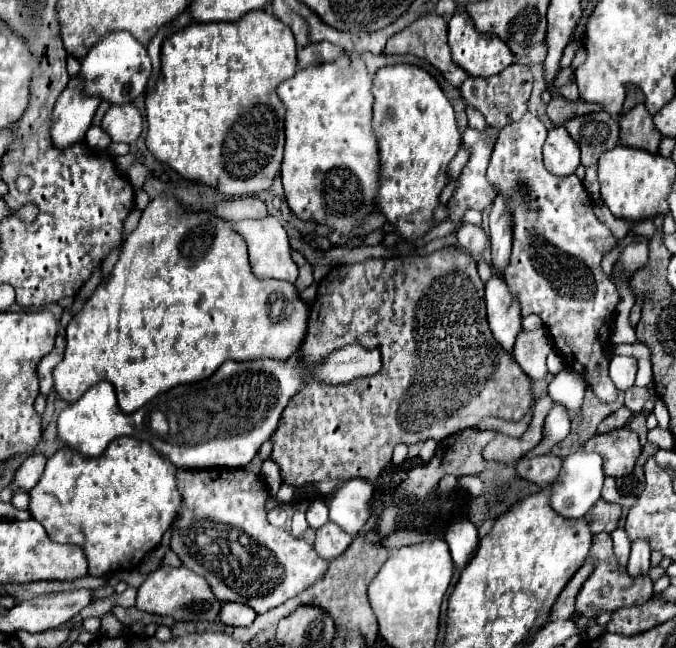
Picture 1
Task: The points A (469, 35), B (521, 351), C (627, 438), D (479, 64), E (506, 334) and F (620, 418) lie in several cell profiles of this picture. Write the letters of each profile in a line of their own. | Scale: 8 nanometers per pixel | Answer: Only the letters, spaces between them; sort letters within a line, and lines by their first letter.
A D
B
C
E
F

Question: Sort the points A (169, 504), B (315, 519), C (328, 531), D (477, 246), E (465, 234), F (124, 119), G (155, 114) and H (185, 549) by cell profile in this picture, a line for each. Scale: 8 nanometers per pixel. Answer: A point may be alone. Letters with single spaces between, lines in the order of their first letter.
A
B
C
D E
F
G
H

